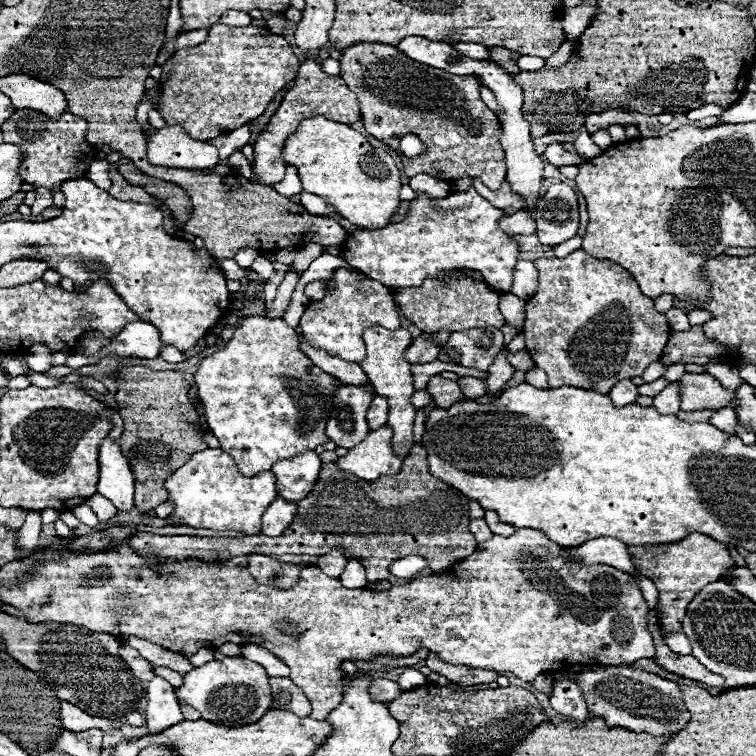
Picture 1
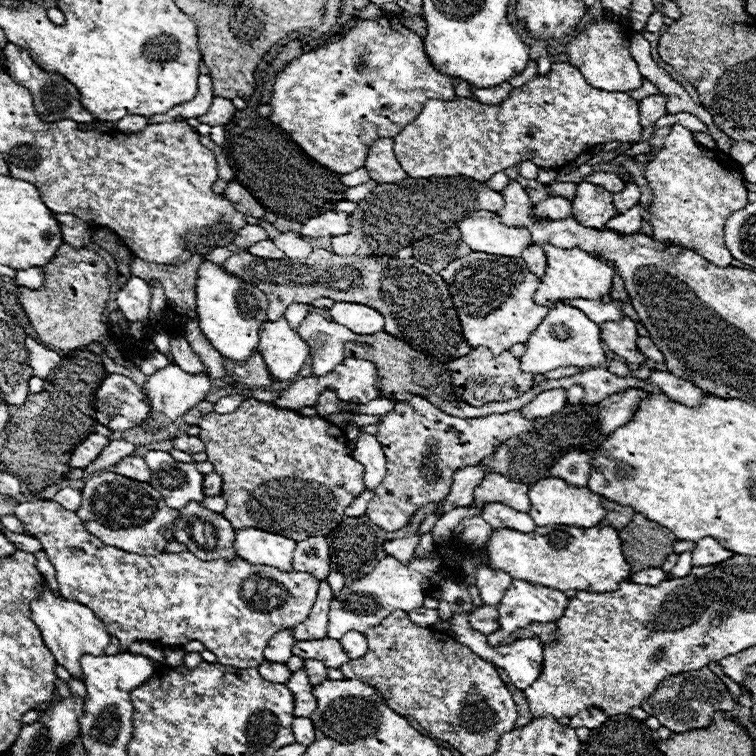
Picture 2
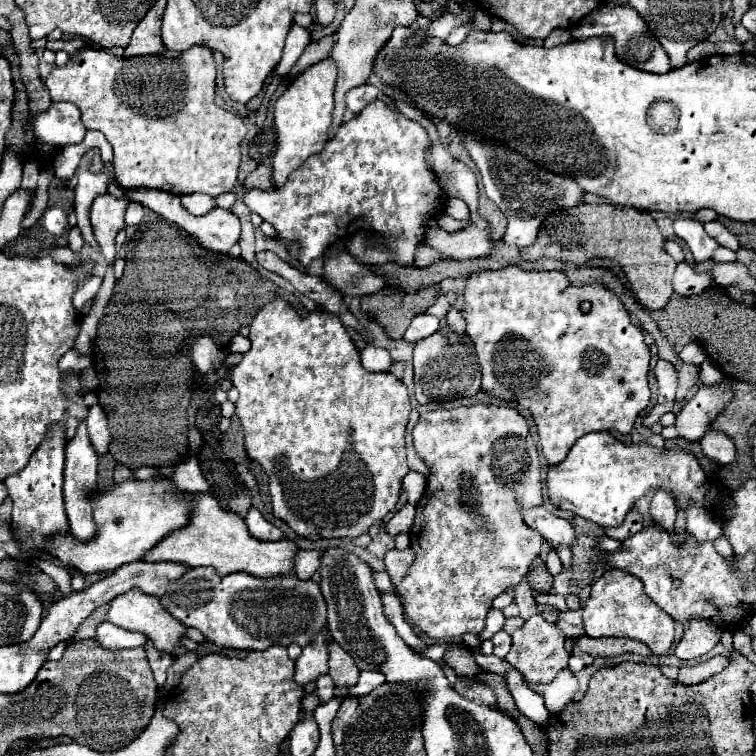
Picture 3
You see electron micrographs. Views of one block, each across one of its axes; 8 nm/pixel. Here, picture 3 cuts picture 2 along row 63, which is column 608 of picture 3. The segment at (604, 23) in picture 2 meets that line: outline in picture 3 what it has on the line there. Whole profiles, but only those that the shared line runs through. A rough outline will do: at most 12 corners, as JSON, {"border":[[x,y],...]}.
{"border":[[612,568],[584,606],[586,636],[622,636],[664,656],[674,618],[642,580]]}

